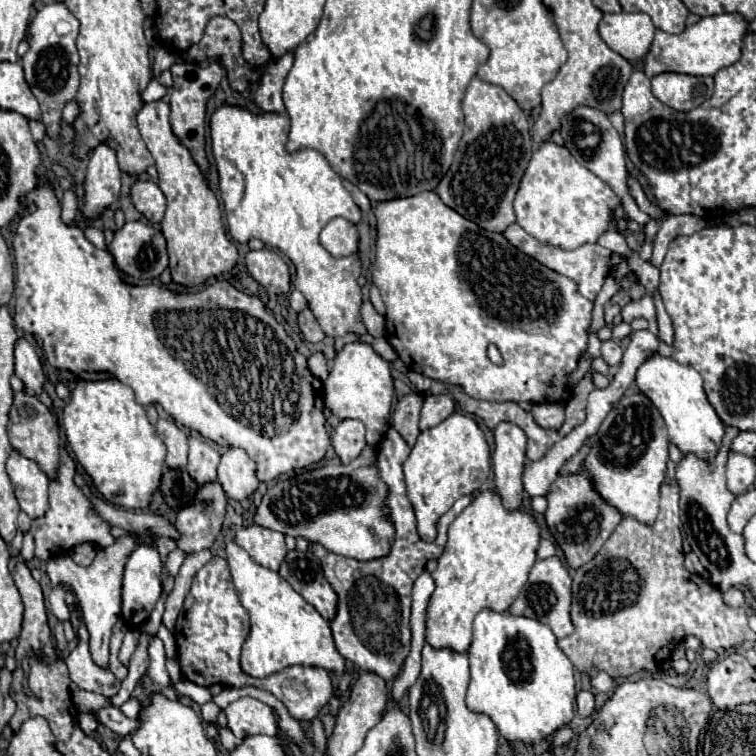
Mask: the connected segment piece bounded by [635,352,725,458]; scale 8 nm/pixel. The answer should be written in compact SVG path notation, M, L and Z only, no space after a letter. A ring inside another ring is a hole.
M655 352L639 366L635 374L635 384L661 412L671 442L675 442L683 454L693 452L699 454L699 458L711 458L711 454L719 450L725 426L723 422L719 422L715 410L711 410L711 404L703 394L703 378L693 366L679 364L673 358L665 358L659 352Z

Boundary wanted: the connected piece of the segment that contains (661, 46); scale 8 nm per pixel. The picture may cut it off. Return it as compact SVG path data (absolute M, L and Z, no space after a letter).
M719 14L701 18L697 24L689 26L681 34L667 34L663 30L655 32L653 44L643 58L643 72L653 78L663 72L679 72L689 76L713 76L723 66L731 66L739 60L741 40L747 32L747 22L739 14Z

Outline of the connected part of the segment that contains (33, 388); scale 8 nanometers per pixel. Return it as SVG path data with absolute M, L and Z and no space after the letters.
M21 338L15 346L15 376L23 380L23 392L27 396L39 396L43 392L46 375L35 348L25 338Z

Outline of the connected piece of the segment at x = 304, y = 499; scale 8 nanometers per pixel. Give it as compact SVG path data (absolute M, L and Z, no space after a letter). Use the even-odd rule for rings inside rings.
M367 446L361 452L361 456L347 466L345 464L341 464L341 466L327 464L323 468L303 472L291 480L271 484L263 496L257 512L255 512L255 522L259 526L277 530L277 532L293 536L293 538L301 536L309 542L323 544L329 552L341 554L345 558L355 558L361 562L385 558L391 552L391 544L395 542L395 526L389 520L389 508L385 506L385 498L387 498L389 488L379 478L377 452L379 452L379 446Z

